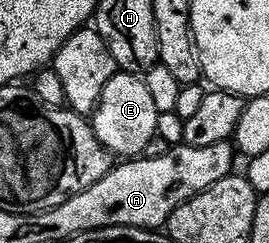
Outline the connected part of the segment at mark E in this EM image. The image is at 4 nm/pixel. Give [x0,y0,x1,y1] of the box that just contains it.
[89,71,159,157]

